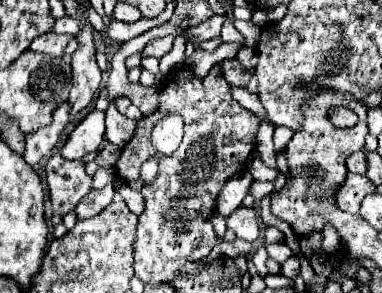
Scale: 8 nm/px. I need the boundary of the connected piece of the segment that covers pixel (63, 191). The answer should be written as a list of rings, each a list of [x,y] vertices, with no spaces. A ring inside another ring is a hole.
[[[61,154],[49,158],[45,180],[49,184],[53,212],[61,216],[71,212],[91,192],[91,178],[85,174],[85,164],[81,160],[65,160]]]

